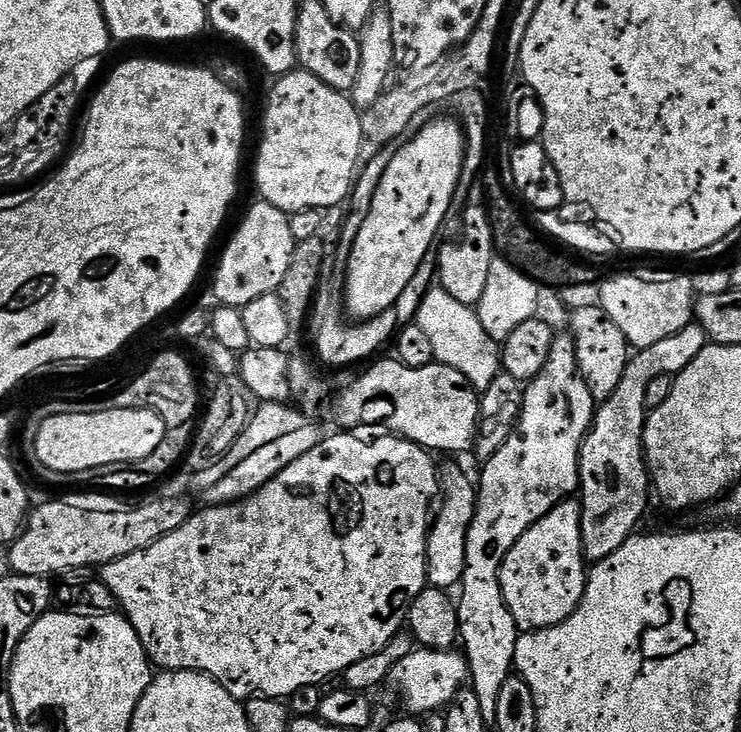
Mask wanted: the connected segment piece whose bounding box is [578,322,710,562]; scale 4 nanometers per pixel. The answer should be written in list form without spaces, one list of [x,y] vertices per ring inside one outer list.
[[[690,323],[678,334],[670,334],[670,338],[662,338],[662,342],[654,342],[654,346],[639,349],[629,359],[626,374],[622,374],[622,382],[618,382],[618,390],[610,394],[608,400],[603,401],[595,409],[592,417],[592,427],[584,438],[580,447],[580,487],[582,497],[582,546],[584,547],[585,561],[595,562],[610,558],[618,546],[622,546],[637,531],[640,519],[648,508],[650,500],[650,477],[648,475],[648,461],[644,454],[644,421],[646,419],[646,390],[654,378],[671,376],[673,378],[686,370],[698,354],[707,348],[710,341],[704,327],[698,323]]]

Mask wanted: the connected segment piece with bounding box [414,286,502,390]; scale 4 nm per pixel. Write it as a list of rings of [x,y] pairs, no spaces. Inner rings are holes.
[[[433,286],[422,298],[414,321],[430,338],[430,346],[436,355],[435,363],[445,364],[458,374],[466,374],[472,387],[483,390],[494,382],[494,378],[502,371],[500,362],[501,345],[486,330],[482,330],[482,322],[478,318],[475,307],[458,302],[451,294],[439,286]]]

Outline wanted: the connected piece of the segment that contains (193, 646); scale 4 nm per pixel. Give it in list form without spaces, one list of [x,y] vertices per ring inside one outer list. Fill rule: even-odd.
[[[340,434],[344,436],[328,436],[325,435],[319,444],[315,444],[309,452],[302,454],[296,460],[290,460],[288,464],[276,476],[265,479],[264,484],[252,496],[246,497],[245,500],[234,500],[225,502],[220,505],[201,507],[201,512],[189,515],[188,521],[182,526],[178,526],[178,530],[174,530],[170,534],[166,534],[162,539],[153,542],[149,548],[138,550],[134,554],[126,554],[126,558],[118,558],[114,562],[103,565],[99,569],[99,579],[104,581],[106,586],[110,586],[110,590],[114,594],[119,611],[128,617],[129,622],[134,626],[134,630],[140,635],[142,646],[146,650],[149,660],[157,669],[167,670],[169,672],[201,672],[203,676],[212,676],[230,693],[235,700],[247,702],[254,696],[270,696],[273,698],[289,698],[295,694],[299,688],[312,688],[315,684],[320,684],[323,680],[328,680],[331,676],[339,677],[350,666],[354,666],[354,662],[358,662],[358,658],[366,658],[371,652],[382,650],[391,640],[399,634],[400,631],[408,623],[408,611],[414,602],[414,598],[418,598],[418,594],[422,594],[422,590],[429,587],[428,582],[428,530],[430,527],[430,517],[434,512],[434,504],[432,508],[432,499],[439,497],[442,492],[442,472],[438,467],[436,469],[437,457],[428,449],[418,446],[412,440],[406,440],[402,436],[395,434],[383,434],[371,444],[368,440],[359,440],[356,434]]]

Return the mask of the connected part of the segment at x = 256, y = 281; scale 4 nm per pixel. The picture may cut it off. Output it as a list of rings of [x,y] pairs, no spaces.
[[[256,202],[256,205],[244,216],[244,221],[236,228],[232,241],[224,248],[224,257],[216,268],[216,281],[212,284],[212,292],[216,295],[216,304],[225,308],[243,309],[254,298],[271,296],[279,289],[282,278],[286,278],[286,269],[290,266],[290,258],[294,254],[297,241],[290,230],[289,213],[278,210],[272,204]]]

